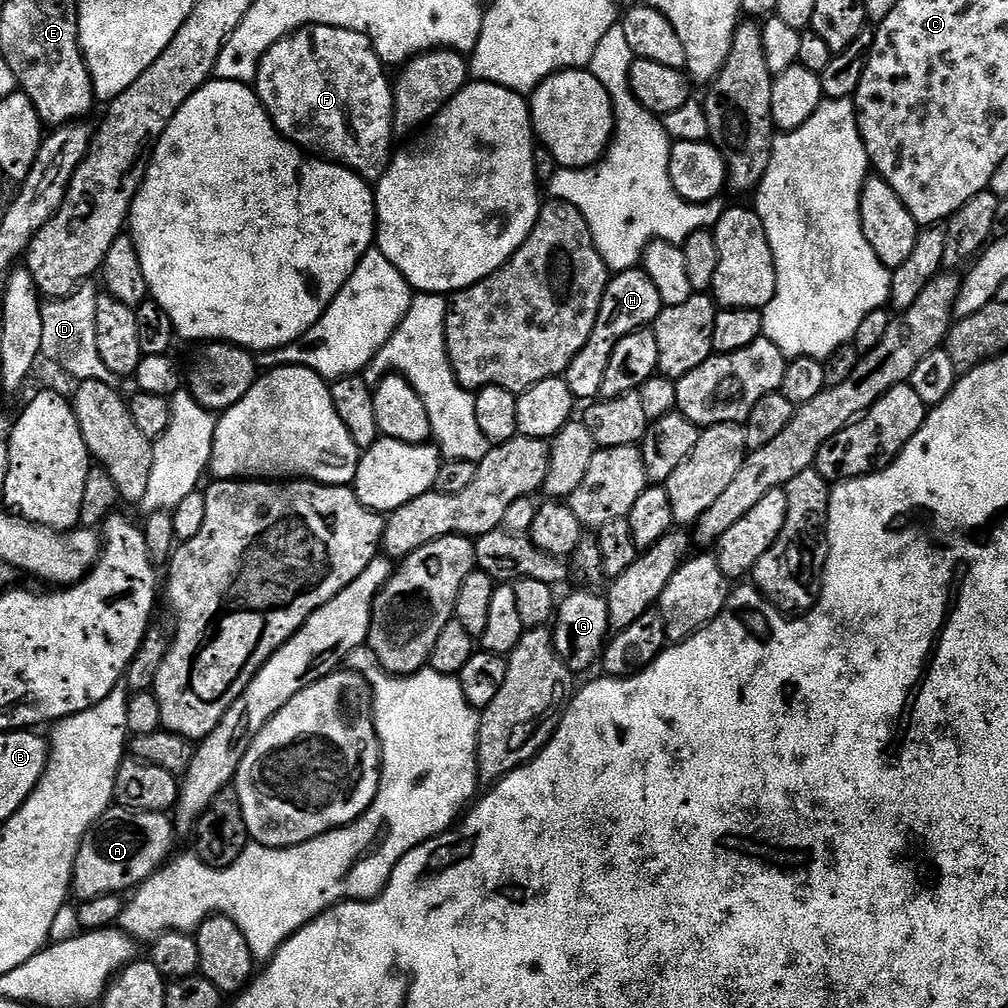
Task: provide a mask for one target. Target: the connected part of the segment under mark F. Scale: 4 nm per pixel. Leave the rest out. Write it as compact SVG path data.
M318 25L315 27L305 27L292 35L280 40L277 44L270 46L266 50L266 54L260 60L258 72L254 87L256 97L262 102L262 106L270 114L270 118L274 122L274 126L284 136L295 144L297 148L304 149L305 153L311 154L313 157L321 160L327 160L333 164L343 164L351 172L357 172L363 180L369 182L379 182L384 176L384 171L388 168L388 162L394 155L394 147L392 148L392 140L394 141L394 129L392 127L392 116L396 113L396 98L394 95L394 84L386 73L386 65L380 60L379 54L371 44L370 37L355 33L354 30L331 28L328 25Z

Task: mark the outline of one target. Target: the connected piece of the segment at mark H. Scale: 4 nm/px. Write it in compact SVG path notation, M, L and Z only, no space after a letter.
M637 266L617 272L609 279L608 289L604 292L600 313L596 319L594 330L574 361L574 366L564 371L562 379L568 383L572 395L577 401L597 399L602 390L602 381L606 375L606 362L612 353L612 345L617 344L626 334L639 328L655 325L660 309L665 307L662 298L655 288L654 282L644 272L643 267Z

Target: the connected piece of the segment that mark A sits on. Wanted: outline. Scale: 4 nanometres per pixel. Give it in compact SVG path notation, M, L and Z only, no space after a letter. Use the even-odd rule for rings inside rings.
M119 806L109 808L80 844L72 871L72 892L80 895L81 901L93 900L106 894L127 893L150 879L173 855L176 832L172 829L172 818L163 812L135 812Z

